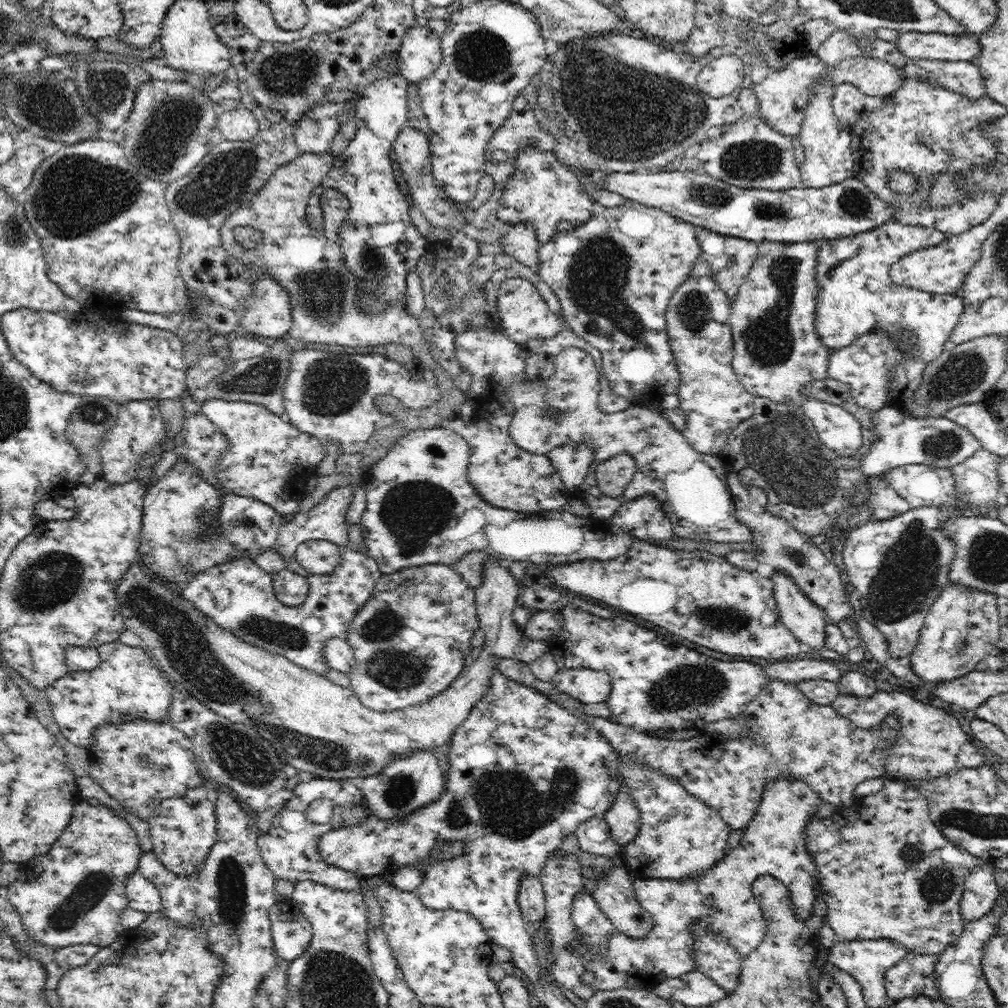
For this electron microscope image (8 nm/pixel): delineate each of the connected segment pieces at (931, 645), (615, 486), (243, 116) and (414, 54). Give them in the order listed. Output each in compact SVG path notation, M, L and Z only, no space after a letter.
M950 582L942 589L940 596L926 612L917 645L911 652L910 668L916 677L925 684L925 687L938 686L944 682L964 678L966 674L973 672L980 660L987 658L999 639L1001 627L1000 615L998 614L999 601L997 596L990 592L976 590L964 585L954 585Z
M622 453L602 463L595 479L598 488L607 496L616 498L625 494L625 488L637 472L637 464L632 456Z
M239 106L217 117L217 131L222 138L231 143L251 143L258 134L259 121L252 111Z
M426 23L416 24L404 34L398 50L400 73L410 83L418 83L432 76L443 59L441 36Z

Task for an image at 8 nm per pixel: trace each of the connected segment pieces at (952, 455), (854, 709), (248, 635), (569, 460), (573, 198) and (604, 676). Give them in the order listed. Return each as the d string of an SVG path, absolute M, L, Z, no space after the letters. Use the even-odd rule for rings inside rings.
M886 406L874 411L873 424L873 439L868 454L860 462L860 469L867 478L886 474L894 468L910 464L951 470L981 448L981 444L967 428L945 416L914 417L895 406Z
M878 691L868 698L840 693L831 706L842 716L849 718L854 726L866 730L876 729L888 714L893 714L900 721L898 742L891 746L885 762L885 779L899 782L903 782L906 778L930 780L953 772L958 767L958 753L968 742L967 728L958 724L956 716L950 716L946 712L950 710L949 708L926 706L924 702L918 702L904 692Z
M350 544L341 548L340 564L330 574L305 573L305 575L308 579L309 592L306 600L298 606L284 606L276 598L272 588L271 574L265 573L254 560L246 557L200 571L183 585L180 594L192 601L198 610L208 615L220 628L232 631L232 634L240 641L248 642L264 651L282 654L297 666L325 677L330 669L323 653L325 642L332 637L346 636L349 624L352 624L356 613L367 603L372 592L375 592L376 583L383 575L376 560L367 553L356 551Z
M585 442L560 444L548 454L564 486L572 493L585 481L594 458L593 448Z
M534 145L522 147L517 152L514 174L508 178L503 196L497 206L499 225L514 225L526 221L536 229L541 244L552 242L556 225L568 221L573 226L586 224L596 211L594 201L585 192L581 180L572 168L560 163L554 151L542 152Z
M570 668L559 670L552 685L584 705L608 703L611 696L610 676L601 669Z

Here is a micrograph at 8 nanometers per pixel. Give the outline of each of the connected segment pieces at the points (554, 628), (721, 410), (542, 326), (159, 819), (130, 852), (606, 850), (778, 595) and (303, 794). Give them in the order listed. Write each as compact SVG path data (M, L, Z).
M536 611L530 616L528 624L519 629L520 635L528 640L542 640L548 642L553 636L562 632L563 616L561 611Z
M689 276L674 292L669 300L669 305L667 311L665 312L666 319L666 329L667 336L669 338L669 345L671 346L673 356L676 357L677 369L680 373L680 382L678 389L678 398L680 401L679 409L685 414L686 424L685 427L681 430L681 433L684 435L684 438L688 441L688 444L694 450L697 450L701 454L716 454L716 452L720 452L724 445L726 444L726 440L728 440L728 436L731 432L743 421L747 418L750 418L752 414L754 414L754 404L755 397L752 393L749 393L747 389L743 387L743 384L738 380L738 377L734 373L734 369L732 369L732 357L733 357L733 335L732 330L729 325L729 314L731 311L731 301L728 300L728 295L726 295L726 291L720 288L716 281L712 278L712 276L702 276L699 278L694 278Z
M520 277L506 278L500 284L496 296L500 329L508 339L524 346L529 341L550 339L561 332L560 318L550 310L544 297L531 280Z
M201 786L189 788L180 798L164 800L148 818L151 850L168 871L179 877L194 876L217 839L215 804L208 800L206 792Z
M84 800L76 804L71 821L58 840L44 854L22 862L24 872L4 890L16 912L20 913L24 930L38 945L64 948L75 945L110 947L124 932L120 914L129 907L126 880L138 868L142 850L136 832L127 819L107 806L90 806Z
M592 817L580 823L575 830L579 840L579 848L584 852L591 852L600 856L615 857L624 853L620 844L616 844L611 837L609 824L604 817Z
M774 571L771 581L781 621L804 648L820 650L825 646L827 635L823 610L798 589L790 575Z
M316 777L308 782L299 781L292 790L292 798L286 802L284 808L276 814L276 828L268 833L261 832L257 838L257 846L259 853L265 860L270 871L275 874L277 879L295 881L313 880L314 882L328 885L329 887L350 891L357 890L359 887L359 878L353 872L342 870L341 868L332 866L320 858L318 853L318 842L326 832L338 827L349 827L357 825L365 819L368 814L366 809L366 799L352 783L340 783L338 779Z

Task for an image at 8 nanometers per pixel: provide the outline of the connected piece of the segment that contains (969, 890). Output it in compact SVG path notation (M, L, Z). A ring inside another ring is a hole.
M990 862L978 865L968 873L960 900L960 915L964 923L978 920L994 908L1001 894L994 879L994 870L993 862Z

